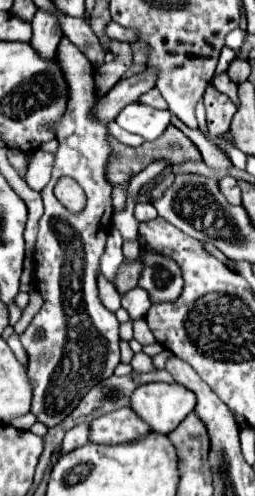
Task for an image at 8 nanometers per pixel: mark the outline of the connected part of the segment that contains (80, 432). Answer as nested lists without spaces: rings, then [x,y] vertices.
[[[78,424],[74,430],[68,430],[62,442],[62,454],[68,454],[70,450],[84,446],[88,442],[88,424]]]

